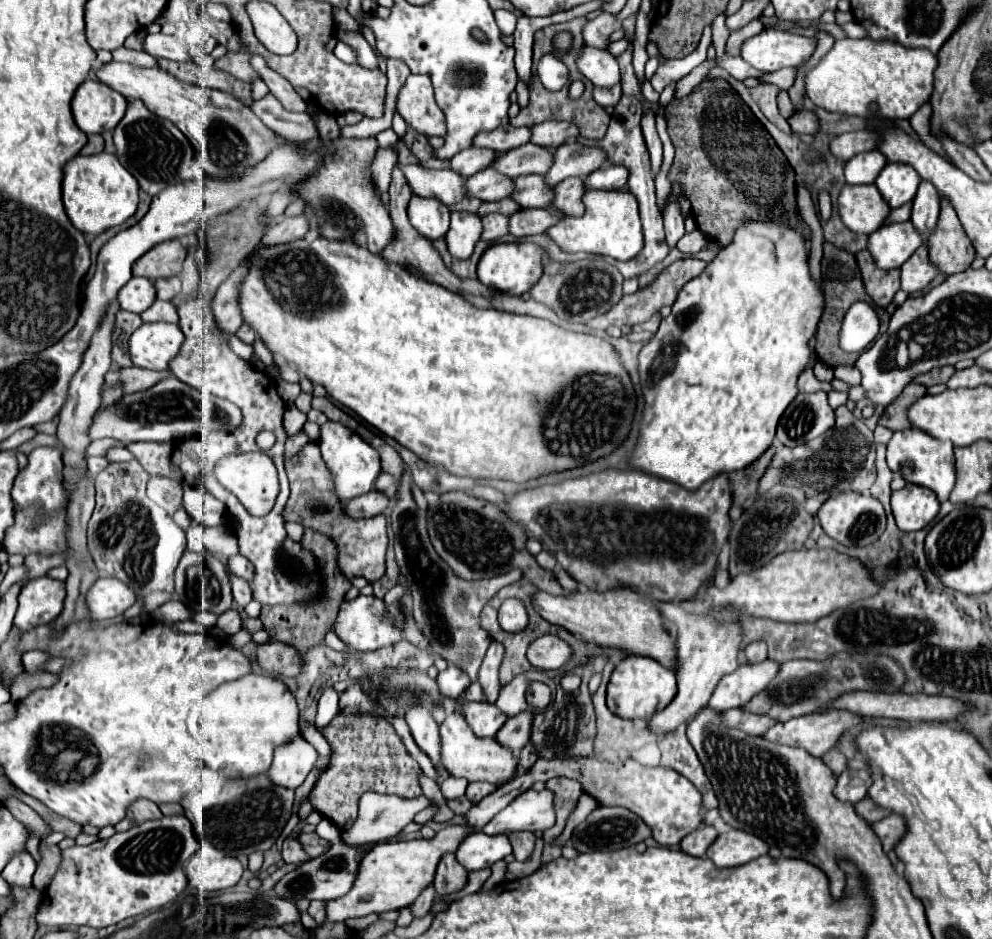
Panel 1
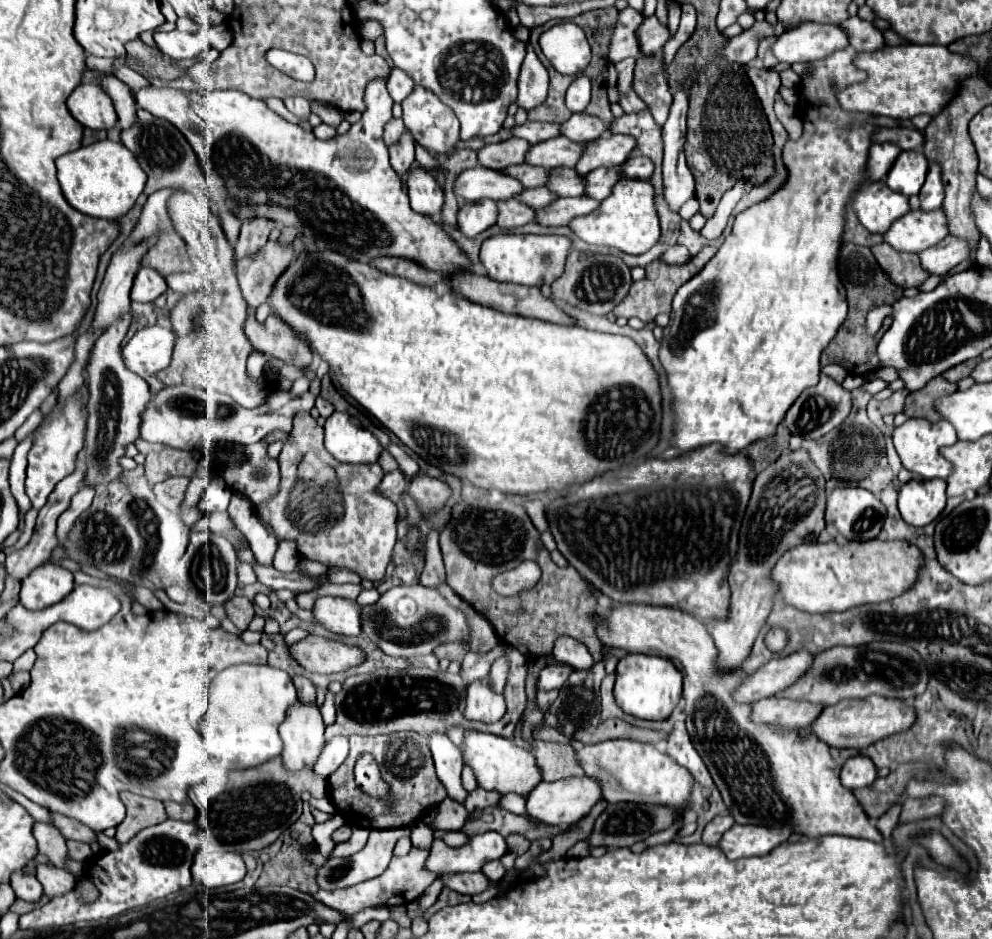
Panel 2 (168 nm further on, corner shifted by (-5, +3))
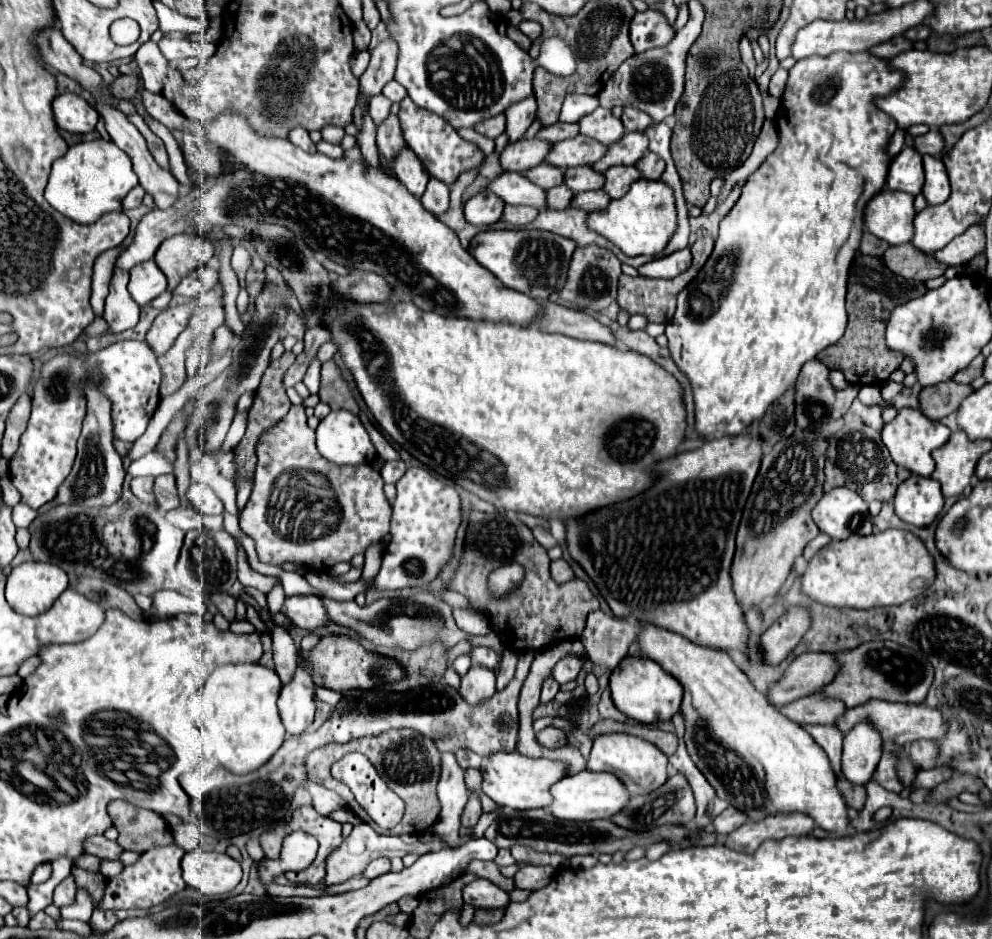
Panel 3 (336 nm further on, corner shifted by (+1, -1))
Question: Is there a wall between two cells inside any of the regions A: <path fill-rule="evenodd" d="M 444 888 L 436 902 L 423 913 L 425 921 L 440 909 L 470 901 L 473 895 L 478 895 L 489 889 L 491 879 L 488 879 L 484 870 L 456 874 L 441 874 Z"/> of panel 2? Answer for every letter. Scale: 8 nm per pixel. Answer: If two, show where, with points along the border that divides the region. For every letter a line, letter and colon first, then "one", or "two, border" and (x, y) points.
A: two, border (444, 887), (453, 888), (457, 892), (471, 897)

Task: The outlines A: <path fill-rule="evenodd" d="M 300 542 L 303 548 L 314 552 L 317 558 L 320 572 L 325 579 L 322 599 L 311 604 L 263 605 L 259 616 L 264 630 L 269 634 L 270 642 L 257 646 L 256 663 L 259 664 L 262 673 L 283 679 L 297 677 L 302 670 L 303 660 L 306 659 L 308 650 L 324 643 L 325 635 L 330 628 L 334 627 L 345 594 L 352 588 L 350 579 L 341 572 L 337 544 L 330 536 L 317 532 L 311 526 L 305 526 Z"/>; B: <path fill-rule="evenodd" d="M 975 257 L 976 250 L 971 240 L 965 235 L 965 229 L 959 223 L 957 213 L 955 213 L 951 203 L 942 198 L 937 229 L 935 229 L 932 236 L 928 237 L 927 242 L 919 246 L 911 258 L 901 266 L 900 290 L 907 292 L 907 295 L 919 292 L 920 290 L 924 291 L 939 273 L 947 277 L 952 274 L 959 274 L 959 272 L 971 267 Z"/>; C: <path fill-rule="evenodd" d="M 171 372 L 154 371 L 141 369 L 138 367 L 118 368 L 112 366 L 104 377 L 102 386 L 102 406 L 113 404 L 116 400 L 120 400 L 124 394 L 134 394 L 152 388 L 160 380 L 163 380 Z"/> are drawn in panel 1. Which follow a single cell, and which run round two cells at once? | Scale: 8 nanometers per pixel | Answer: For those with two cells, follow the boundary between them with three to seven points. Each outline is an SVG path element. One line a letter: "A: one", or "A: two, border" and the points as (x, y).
A: two, border (270, 641), (287, 643), (302, 660)
B: two, border (926, 243), (928, 260), (940, 272)
C: two, border (103, 390), (118, 383), (124, 393)

